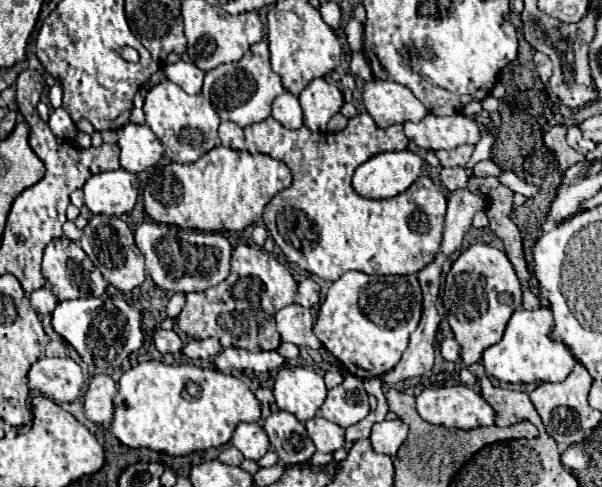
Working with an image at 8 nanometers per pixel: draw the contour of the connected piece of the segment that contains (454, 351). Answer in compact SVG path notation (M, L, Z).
M445 339L441 343L441 355L447 361L457 361L461 357L461 345L455 339Z

